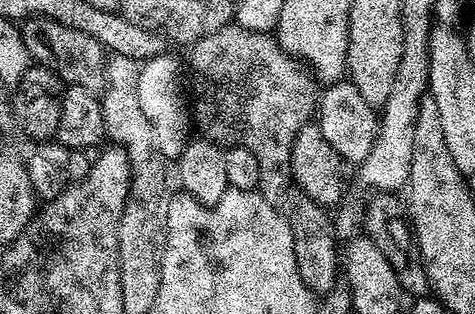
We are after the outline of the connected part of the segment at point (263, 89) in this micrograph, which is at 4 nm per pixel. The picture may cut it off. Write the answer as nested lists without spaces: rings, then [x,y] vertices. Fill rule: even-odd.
[[[235,22],[215,30],[215,34],[207,34],[199,38],[188,49],[187,76],[193,79],[193,100],[191,96],[191,120],[198,133],[204,134],[211,142],[222,148],[243,146],[243,150],[251,150],[259,162],[260,192],[267,202],[281,215],[283,222],[291,226],[291,238],[295,242],[295,262],[299,266],[299,278],[313,291],[314,297],[323,298],[331,289],[338,287],[337,280],[337,243],[339,237],[335,220],[326,209],[320,208],[293,181],[291,174],[291,146],[295,142],[295,134],[304,124],[310,123],[312,114],[319,104],[319,88],[315,77],[300,59],[288,56],[277,44],[270,33],[243,30]]]

